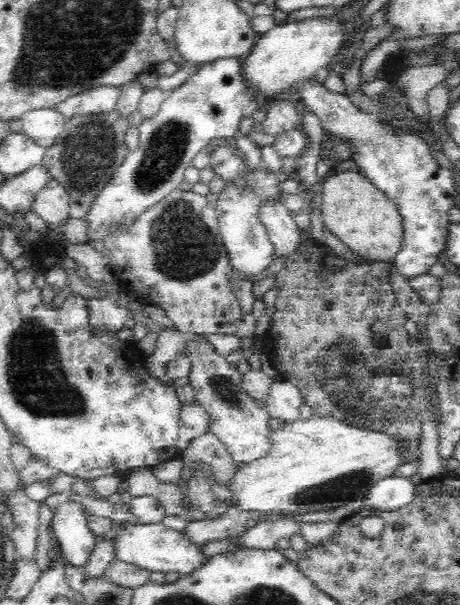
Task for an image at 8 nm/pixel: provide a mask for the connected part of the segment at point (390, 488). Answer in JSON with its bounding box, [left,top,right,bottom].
[367,476,416,511]

